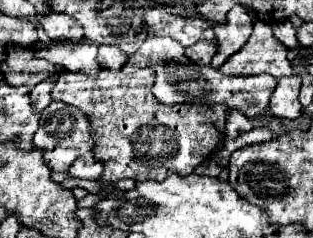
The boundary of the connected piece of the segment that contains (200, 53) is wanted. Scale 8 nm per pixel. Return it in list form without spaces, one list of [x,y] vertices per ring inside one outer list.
[[[204,39],[204,41],[194,43],[192,47],[186,47],[186,57],[196,65],[208,65],[212,61],[212,57],[216,55],[216,51],[218,51],[218,45]]]

